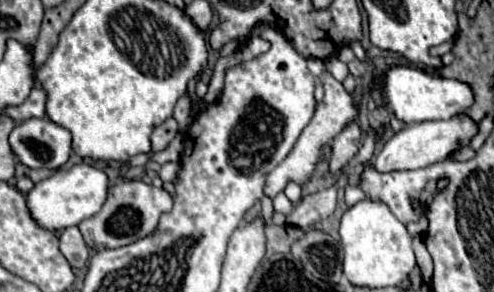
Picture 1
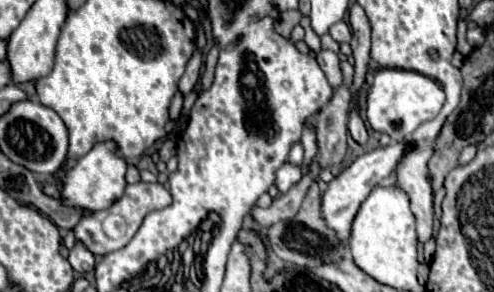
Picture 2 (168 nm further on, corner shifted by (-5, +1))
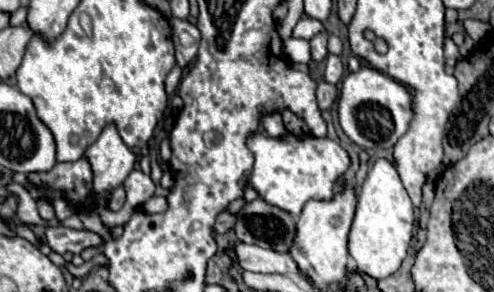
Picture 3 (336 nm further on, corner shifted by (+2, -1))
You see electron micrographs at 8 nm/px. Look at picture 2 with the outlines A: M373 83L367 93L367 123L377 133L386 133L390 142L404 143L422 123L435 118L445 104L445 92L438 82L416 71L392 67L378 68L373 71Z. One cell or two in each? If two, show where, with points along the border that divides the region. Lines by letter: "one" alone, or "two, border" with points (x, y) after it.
A: one

